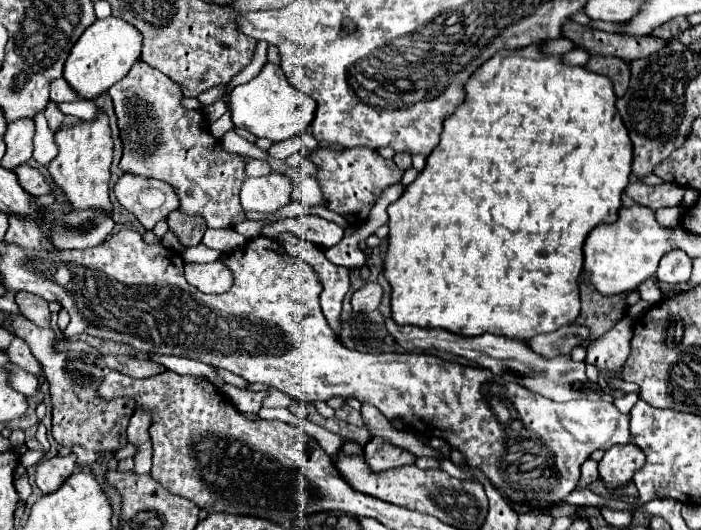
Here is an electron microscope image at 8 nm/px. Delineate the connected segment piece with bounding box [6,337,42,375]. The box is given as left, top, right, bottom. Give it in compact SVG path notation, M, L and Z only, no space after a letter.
M18 337L8 345L6 355L10 357L12 363L16 363L18 367L22 367L22 369L26 369L26 371L30 371L30 373L34 373L34 375L38 375L38 373L42 371L40 363L32 357L30 347L28 347L22 339L18 339Z

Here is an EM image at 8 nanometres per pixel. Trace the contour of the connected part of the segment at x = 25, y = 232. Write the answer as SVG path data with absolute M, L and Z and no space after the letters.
M8 217L8 223L10 223L10 227L8 227L6 237L4 237L8 243L16 243L16 245L26 247L26 249L36 249L36 247L44 249L40 239L46 235L42 233L42 229L34 221Z

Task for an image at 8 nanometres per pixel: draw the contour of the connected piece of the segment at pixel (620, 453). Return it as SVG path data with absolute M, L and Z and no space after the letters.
M614 445L598 463L598 473L604 487L616 491L620 487L626 487L632 481L634 473L644 467L644 463L644 453L636 445Z

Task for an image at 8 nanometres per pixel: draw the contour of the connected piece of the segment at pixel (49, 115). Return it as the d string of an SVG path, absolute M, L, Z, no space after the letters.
M50 101L50 103L46 105L44 115L46 115L46 121L48 121L48 125L50 125L50 129L52 129L52 131L56 131L56 129L58 129L58 125L60 125L60 121L64 119L64 113L58 109L58 105L56 105L54 101Z

